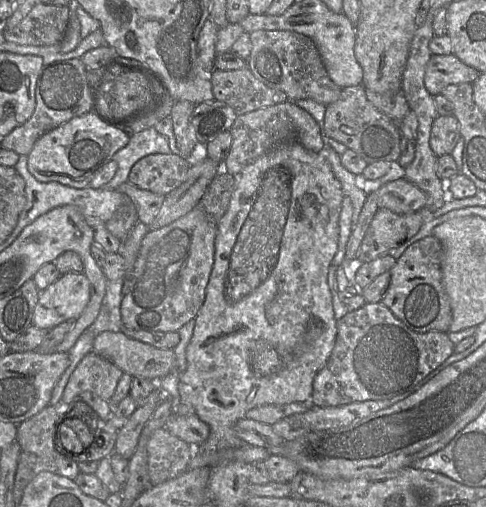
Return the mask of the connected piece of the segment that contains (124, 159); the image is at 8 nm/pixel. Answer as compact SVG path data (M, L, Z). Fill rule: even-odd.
M153 127L144 129L142 131L136 132L130 135L130 140L128 144L117 151L113 160L117 163L117 171L113 179L108 183L108 185L104 188L109 188L113 190L117 190L117 188L123 184L128 182L128 176L133 165L140 160L141 158L150 155L150 154L169 154L172 153L169 147L169 142L167 138L161 135L157 130Z

